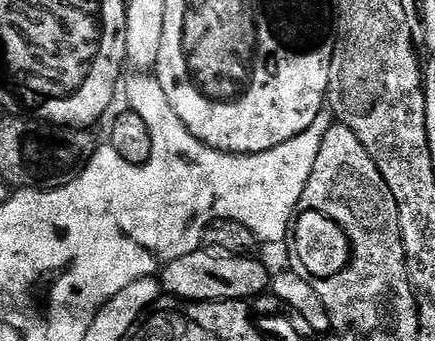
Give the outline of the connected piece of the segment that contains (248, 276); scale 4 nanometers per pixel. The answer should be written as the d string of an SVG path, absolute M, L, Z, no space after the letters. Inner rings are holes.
M200 251L181 255L181 259L173 259L166 262L161 269L161 289L166 296L176 297L178 301L245 301L262 296L268 292L272 274L261 262L250 257L229 257L216 255L211 251Z

